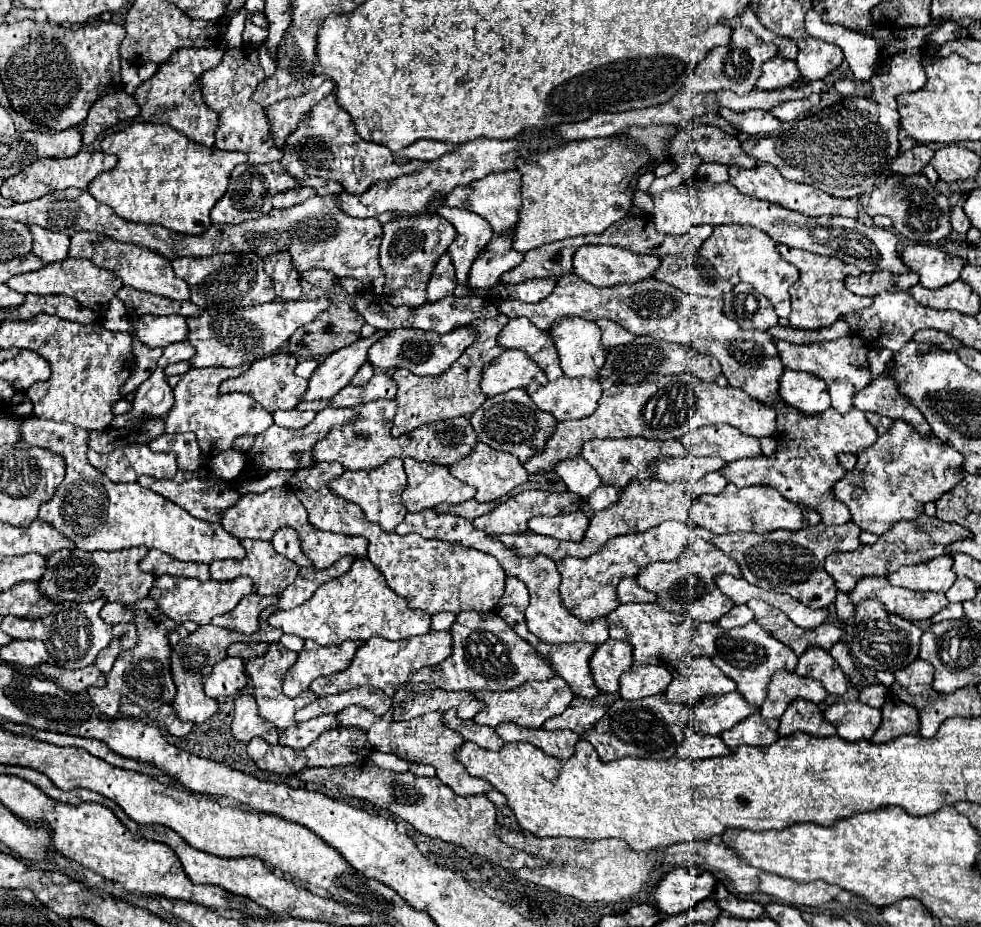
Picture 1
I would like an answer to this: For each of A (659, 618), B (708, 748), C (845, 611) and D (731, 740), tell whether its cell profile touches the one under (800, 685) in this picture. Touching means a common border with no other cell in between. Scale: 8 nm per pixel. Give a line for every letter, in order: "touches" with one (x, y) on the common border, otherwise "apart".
A: touches (769, 682)
B: apart
C: apart
D: touches (765, 718)

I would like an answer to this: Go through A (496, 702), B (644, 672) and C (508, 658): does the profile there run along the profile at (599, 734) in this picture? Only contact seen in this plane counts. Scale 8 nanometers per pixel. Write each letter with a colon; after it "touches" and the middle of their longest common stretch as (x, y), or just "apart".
A: apart
B: touches (640, 698)
C: apart

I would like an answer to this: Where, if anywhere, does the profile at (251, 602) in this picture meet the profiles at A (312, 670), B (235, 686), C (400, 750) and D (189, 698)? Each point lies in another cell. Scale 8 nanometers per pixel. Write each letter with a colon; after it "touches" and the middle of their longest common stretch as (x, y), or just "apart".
A: apart
B: apart
C: apart
D: touches (241, 632)

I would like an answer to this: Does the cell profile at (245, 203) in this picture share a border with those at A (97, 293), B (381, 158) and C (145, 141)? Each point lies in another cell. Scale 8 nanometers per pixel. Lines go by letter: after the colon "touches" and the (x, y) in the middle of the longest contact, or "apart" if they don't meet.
A: apart
B: touches (310, 176)
C: touches (224, 193)

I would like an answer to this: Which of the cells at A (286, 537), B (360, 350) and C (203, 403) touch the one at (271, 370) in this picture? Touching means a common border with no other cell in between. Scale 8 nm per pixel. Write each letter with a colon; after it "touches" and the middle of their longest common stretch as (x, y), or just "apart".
A: apart
B: touches (305, 390)
C: touches (242, 392)

